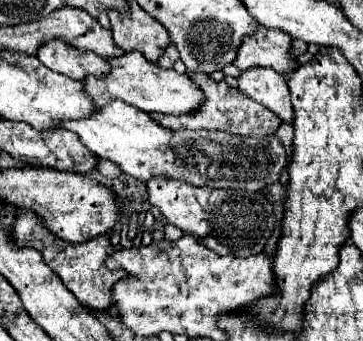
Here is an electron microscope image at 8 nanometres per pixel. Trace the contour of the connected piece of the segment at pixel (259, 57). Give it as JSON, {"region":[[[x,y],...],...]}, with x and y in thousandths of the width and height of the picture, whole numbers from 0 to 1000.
{"region":[[[716,76],[705,100],[678,106],[656,170],[645,176],[645,194],[656,194],[661,205],[722,194],[755,199],[771,217],[799,217],[815,199],[810,170],[799,164],[799,141],[804,111],[793,100]]]}

